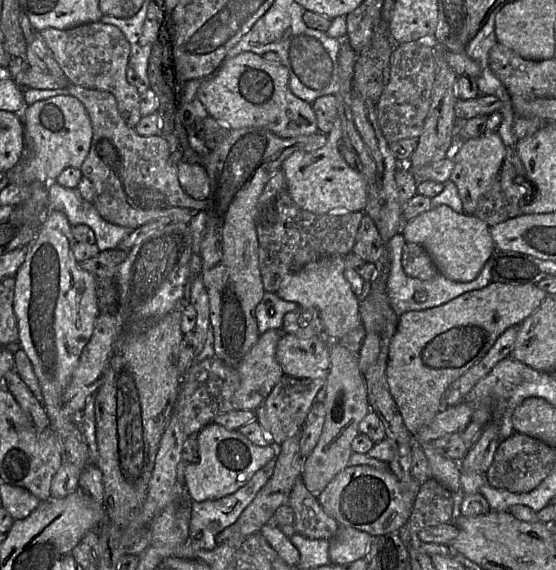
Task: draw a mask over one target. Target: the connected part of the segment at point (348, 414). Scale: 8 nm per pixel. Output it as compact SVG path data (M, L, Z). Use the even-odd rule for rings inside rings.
M329 340L330 368L324 386L326 398L325 421L319 441L313 451L303 460L301 474L306 489L317 497L332 479L349 466L351 444L359 434L358 425L370 411L363 374L358 367L358 355L341 346L338 341Z

